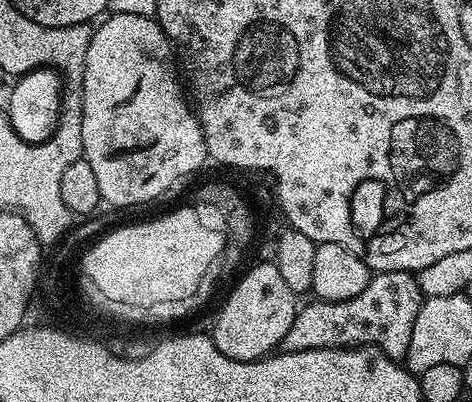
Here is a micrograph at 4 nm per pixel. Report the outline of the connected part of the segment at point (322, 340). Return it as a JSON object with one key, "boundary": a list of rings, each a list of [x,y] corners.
{"boundary":[[[387,271],[373,273],[367,287],[355,295],[355,299],[346,301],[310,300],[310,305],[302,304],[291,323],[291,331],[282,339],[280,348],[286,353],[298,353],[308,349],[364,349],[372,347],[394,359],[404,358],[411,343],[412,328],[419,315],[423,294],[418,278],[407,271]]]}

